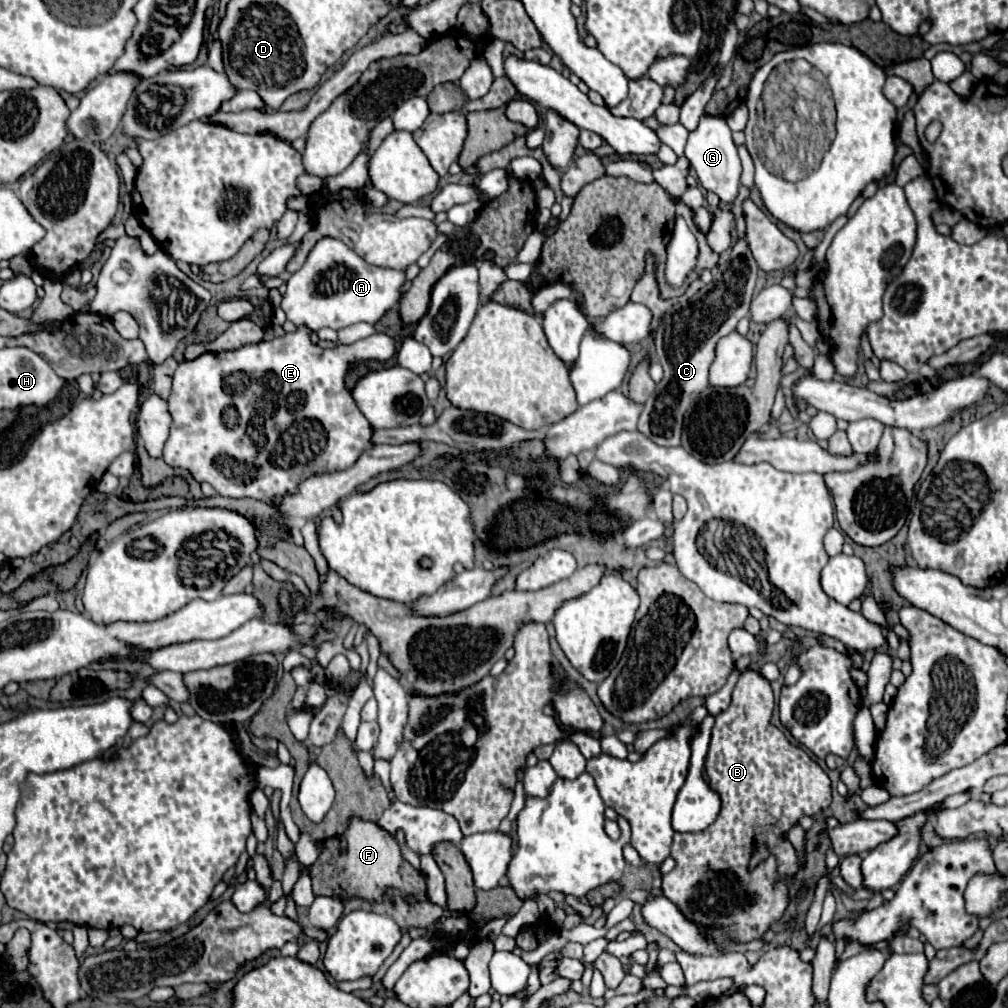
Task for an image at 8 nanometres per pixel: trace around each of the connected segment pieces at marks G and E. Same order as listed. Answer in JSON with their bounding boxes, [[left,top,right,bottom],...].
[[686,114,740,204],[164,328,394,500]]

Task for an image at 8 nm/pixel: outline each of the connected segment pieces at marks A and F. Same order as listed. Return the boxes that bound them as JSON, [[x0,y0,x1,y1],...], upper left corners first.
[[282,238,404,330],[310,818,426,902]]

